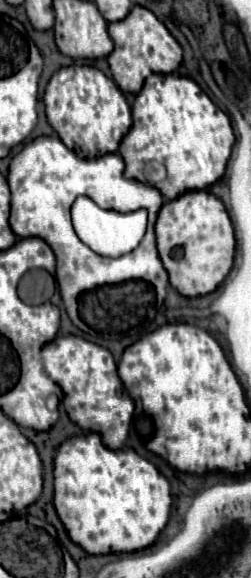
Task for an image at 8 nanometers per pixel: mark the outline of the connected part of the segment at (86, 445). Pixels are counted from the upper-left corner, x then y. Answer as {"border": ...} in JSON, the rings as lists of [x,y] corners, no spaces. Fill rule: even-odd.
{"border":[[[86,433],[66,439],[54,457],[54,507],[68,529],[70,539],[80,545],[90,555],[108,553],[132,553],[150,547],[158,533],[168,521],[168,511],[172,505],[170,485],[166,477],[144,457],[132,449],[112,451],[108,449],[100,435]]]}

